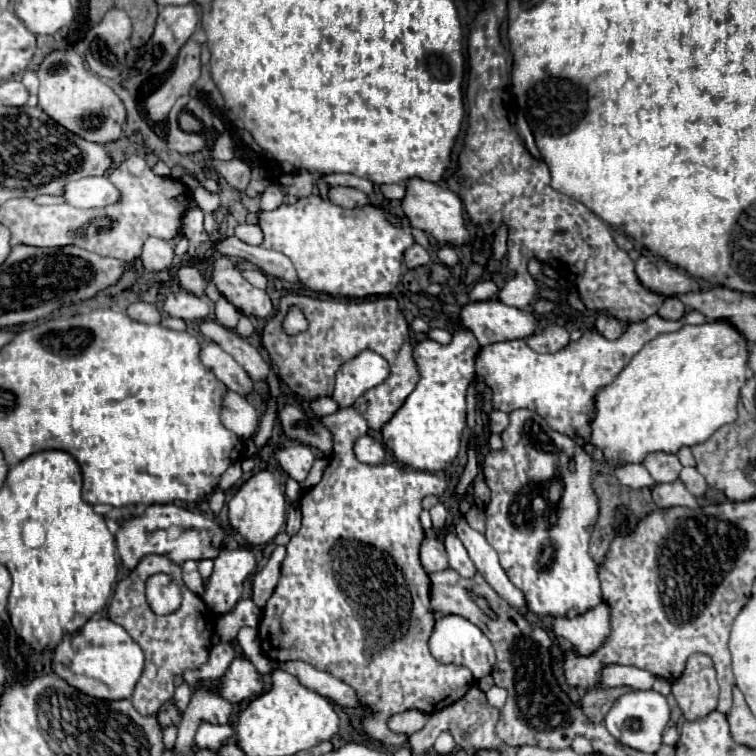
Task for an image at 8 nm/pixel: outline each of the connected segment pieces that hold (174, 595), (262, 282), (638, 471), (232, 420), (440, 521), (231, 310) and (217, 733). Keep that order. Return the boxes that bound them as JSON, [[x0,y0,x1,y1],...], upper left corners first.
[[147,576,181,614],[243,270,267,288],[613,464,655,488],[221,392,259,440],[431,504,447,528],[215,296,241,326],[195,724,233,752]]

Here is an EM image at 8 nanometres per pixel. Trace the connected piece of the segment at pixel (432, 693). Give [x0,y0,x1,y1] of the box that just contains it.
[257,408,473,748]

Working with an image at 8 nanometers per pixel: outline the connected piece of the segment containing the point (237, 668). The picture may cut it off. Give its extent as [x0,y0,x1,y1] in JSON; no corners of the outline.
[213,654,265,704]

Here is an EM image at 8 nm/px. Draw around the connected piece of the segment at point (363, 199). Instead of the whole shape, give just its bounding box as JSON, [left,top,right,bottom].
[329,186,369,208]

